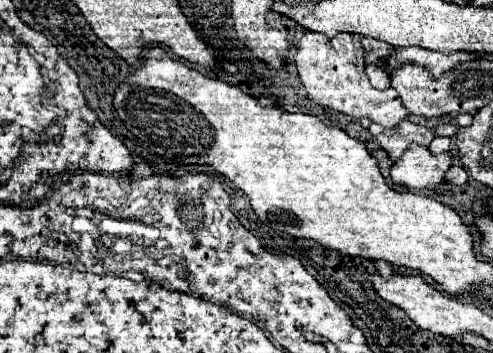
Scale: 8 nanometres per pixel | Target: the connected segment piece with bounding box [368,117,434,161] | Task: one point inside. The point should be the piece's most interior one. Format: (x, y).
(395, 140)

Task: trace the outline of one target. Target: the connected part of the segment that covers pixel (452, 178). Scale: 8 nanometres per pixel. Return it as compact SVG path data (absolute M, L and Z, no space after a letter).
M454 165L454 167L450 167L450 169L446 171L446 181L454 183L454 185L464 185L464 183L468 181L468 173L466 173L464 167Z

